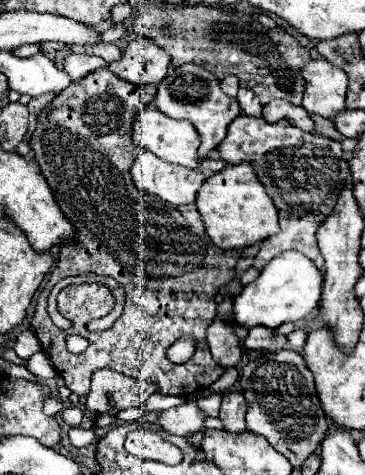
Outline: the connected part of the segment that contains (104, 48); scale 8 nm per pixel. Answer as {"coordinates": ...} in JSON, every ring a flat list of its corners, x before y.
{"coordinates":[[94,44,94,46,86,46,86,52,88,54,94,54,94,56,100,56,106,62,120,60,120,56,122,56,122,52,118,50,118,46,114,46,114,44]]}

